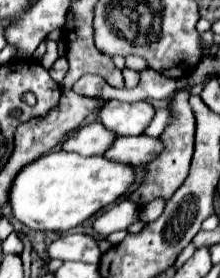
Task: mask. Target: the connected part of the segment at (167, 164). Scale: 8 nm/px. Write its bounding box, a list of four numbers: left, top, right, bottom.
[129,91,195,207]

